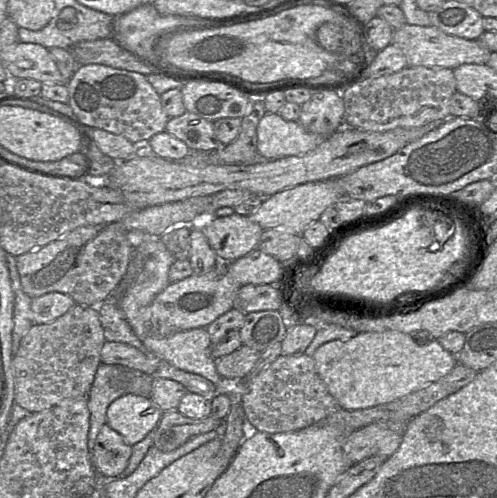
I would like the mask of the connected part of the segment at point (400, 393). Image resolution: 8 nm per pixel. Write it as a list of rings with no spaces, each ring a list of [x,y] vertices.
[[[399,331],[363,332],[348,341],[322,344],[313,355],[317,373],[342,409],[359,410],[386,404],[439,380],[457,364],[457,356],[445,350],[437,339],[419,344],[410,334]]]

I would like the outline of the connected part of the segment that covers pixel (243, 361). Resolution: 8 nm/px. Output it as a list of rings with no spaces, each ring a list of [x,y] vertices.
[[[242,345],[229,355],[215,359],[217,372],[227,380],[245,379],[260,355],[256,349]]]

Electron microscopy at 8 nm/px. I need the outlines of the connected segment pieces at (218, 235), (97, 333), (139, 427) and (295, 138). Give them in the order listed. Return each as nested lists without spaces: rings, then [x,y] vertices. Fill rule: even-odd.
[[[233,214],[204,222],[204,233],[216,256],[224,263],[258,248],[264,229],[249,216]]]
[[[76,304],[53,322],[33,324],[21,340],[19,350],[13,358],[15,402],[30,413],[35,413],[68,400],[87,397],[96,371],[102,364],[101,349],[105,342],[98,307]]]
[[[124,394],[112,402],[106,413],[107,424],[133,446],[159,424],[163,411],[149,397]]]
[[[266,113],[257,127],[257,153],[266,160],[304,155],[325,138],[307,131],[298,121],[286,120],[279,113]]]

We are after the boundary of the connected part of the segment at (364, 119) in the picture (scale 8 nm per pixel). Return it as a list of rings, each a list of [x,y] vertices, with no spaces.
[[[424,66],[407,67],[399,72],[361,79],[344,89],[344,126],[367,132],[420,127],[451,116],[451,99],[457,92],[454,70]]]

